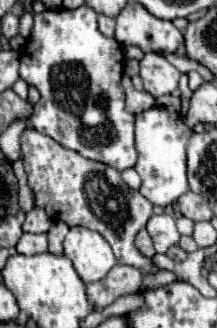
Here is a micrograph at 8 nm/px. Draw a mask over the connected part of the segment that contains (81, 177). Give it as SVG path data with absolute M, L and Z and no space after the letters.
M26 127L24 133L20 135L20 147L22 147L22 161L24 161L24 171L28 175L28 187L34 193L34 205L42 207L48 211L48 217L54 221L64 221L68 227L82 225L88 229L98 231L114 249L114 255L118 263L138 267L142 273L156 273L158 267L150 257L144 257L136 247L134 247L134 227L146 227L146 221L152 217L152 203L144 199L138 191L132 191L120 177L120 171L114 167L108 167L98 161L84 159L76 151L70 151L56 143L48 135L40 135L34 127Z

